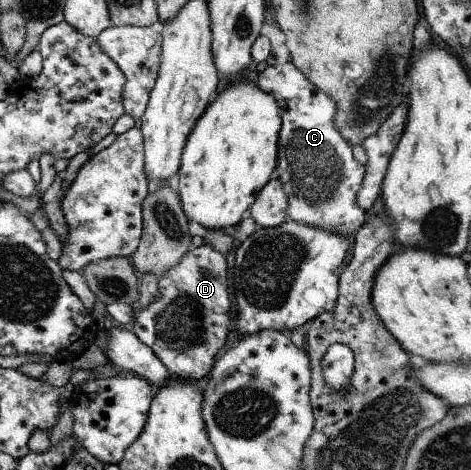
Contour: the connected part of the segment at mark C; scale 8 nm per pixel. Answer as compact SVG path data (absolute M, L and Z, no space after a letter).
M285 57L258 73L255 83L272 95L280 107L282 129L275 176L288 197L288 219L345 236L358 231L367 217L356 203L366 168L354 158L352 146L334 127L334 99L308 81Z

